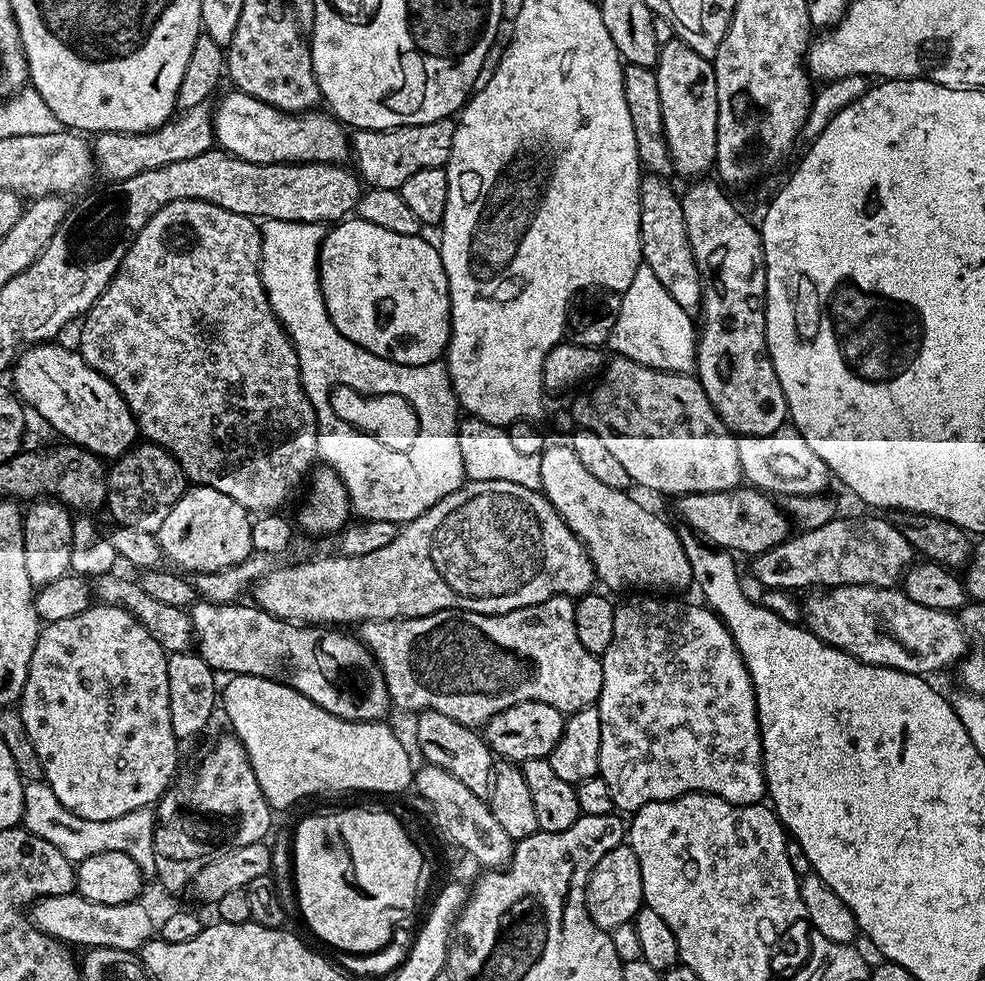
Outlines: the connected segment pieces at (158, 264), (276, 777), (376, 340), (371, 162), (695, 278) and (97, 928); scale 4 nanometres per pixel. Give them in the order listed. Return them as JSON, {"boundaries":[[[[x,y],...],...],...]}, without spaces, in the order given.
{"boundaries":[[[[178,200],[163,206],[142,226],[139,234],[131,237],[119,270],[112,275],[110,286],[94,302],[88,312],[83,313],[84,325],[80,328],[78,351],[91,368],[98,370],[122,394],[136,419],[139,435],[145,441],[159,444],[171,452],[180,463],[180,471],[193,485],[210,486],[229,498],[234,498],[238,506],[252,514],[268,514],[280,510],[292,496],[292,491],[305,483],[318,460],[318,434],[320,426],[316,422],[316,411],[310,398],[304,392],[300,381],[298,354],[292,345],[280,320],[268,301],[266,290],[260,277],[260,224],[251,216],[234,214],[222,210],[205,200]]],[[[232,676],[229,679],[229,684],[222,688],[222,712],[224,708],[224,712],[228,715],[228,720],[232,723],[231,731],[235,734],[236,737],[242,742],[242,746],[246,750],[246,754],[250,758],[250,766],[254,770],[254,778],[258,778],[258,786],[262,786],[262,794],[266,798],[266,802],[272,807],[274,810],[280,810],[280,808],[288,808],[291,804],[296,804],[299,800],[304,800],[307,796],[316,796],[319,792],[404,792],[407,788],[411,789],[414,784],[414,763],[412,764],[412,760],[408,757],[408,748],[403,744],[402,741],[396,737],[396,732],[394,729],[388,725],[388,722],[381,722],[378,720],[343,720],[342,718],[338,718],[334,714],[330,714],[326,710],[322,708],[322,706],[318,706],[314,702],[310,702],[310,698],[306,698],[306,694],[302,694],[298,691],[297,688],[293,688],[291,684],[287,682],[281,682],[276,678],[269,678],[267,676]]],[[[345,218],[327,229],[320,247],[320,289],[334,326],[338,326],[338,330],[346,338],[350,338],[350,342],[370,350],[370,354],[378,354],[378,358],[386,358],[406,366],[437,363],[447,353],[448,340],[452,337],[452,311],[450,310],[450,290],[446,270],[442,266],[439,247],[433,241],[431,244],[430,241],[424,239],[423,235],[394,234],[394,230],[382,230],[382,226],[374,226],[374,222],[366,222],[359,218]]],[[[449,118],[401,128],[362,128],[353,131],[350,136],[350,156],[353,161],[356,159],[355,171],[365,185],[399,190],[410,174],[447,165],[450,146],[454,146],[455,129],[456,120]]],[[[644,174],[640,177],[640,255],[642,263],[654,270],[666,294],[670,294],[682,310],[696,314],[700,312],[704,287],[690,250],[690,238],[686,234],[681,193],[675,192],[668,183],[662,176]]],[[[79,894],[44,896],[31,905],[30,919],[36,929],[54,937],[61,944],[77,949],[80,947],[80,950],[113,948],[136,954],[154,936],[154,920],[152,924],[147,906],[140,903],[106,906],[102,902],[90,902]]]]}

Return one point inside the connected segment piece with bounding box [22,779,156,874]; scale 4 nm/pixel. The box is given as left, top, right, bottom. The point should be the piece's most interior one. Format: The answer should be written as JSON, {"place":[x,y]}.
{"place":[78,838]}

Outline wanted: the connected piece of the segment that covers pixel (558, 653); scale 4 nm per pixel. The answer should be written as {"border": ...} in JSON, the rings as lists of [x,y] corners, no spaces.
{"border":[[[555,596],[541,604],[531,604],[518,610],[501,612],[498,616],[487,616],[481,612],[464,612],[461,608],[451,608],[445,612],[435,612],[429,616],[406,616],[402,620],[365,620],[358,628],[359,639],[372,651],[378,666],[384,675],[388,687],[388,699],[393,705],[405,708],[411,714],[419,714],[424,709],[438,710],[438,714],[446,714],[446,718],[454,718],[454,722],[462,722],[469,726],[483,726],[494,714],[506,710],[510,706],[518,706],[518,702],[546,702],[546,706],[554,706],[559,712],[571,714],[591,708],[600,699],[604,665],[601,657],[590,654],[586,646],[578,638],[578,630],[574,626],[574,600],[570,596]]]}

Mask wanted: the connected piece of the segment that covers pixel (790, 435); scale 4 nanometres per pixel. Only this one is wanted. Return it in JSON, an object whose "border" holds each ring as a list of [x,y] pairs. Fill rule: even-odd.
{"border":[[[795,430],[739,437],[738,462],[742,462],[742,477],[751,487],[777,497],[818,496],[827,489],[824,487],[830,481],[826,462],[822,462],[822,458],[810,450],[806,438],[802,438],[802,434]]]}

